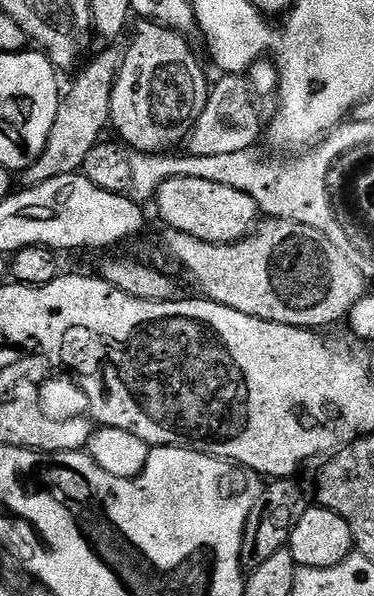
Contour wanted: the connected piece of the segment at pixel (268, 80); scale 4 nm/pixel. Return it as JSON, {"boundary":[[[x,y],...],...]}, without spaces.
{"boundary":[[[261,58],[247,72],[243,74],[224,74],[221,80],[211,85],[208,93],[208,101],[202,110],[202,114],[196,119],[196,125],[192,127],[192,134],[186,141],[186,148],[191,155],[202,156],[204,154],[238,154],[238,150],[257,147],[256,139],[260,136],[260,112],[256,107],[260,100],[268,100],[278,92],[278,69],[271,59]]]}

